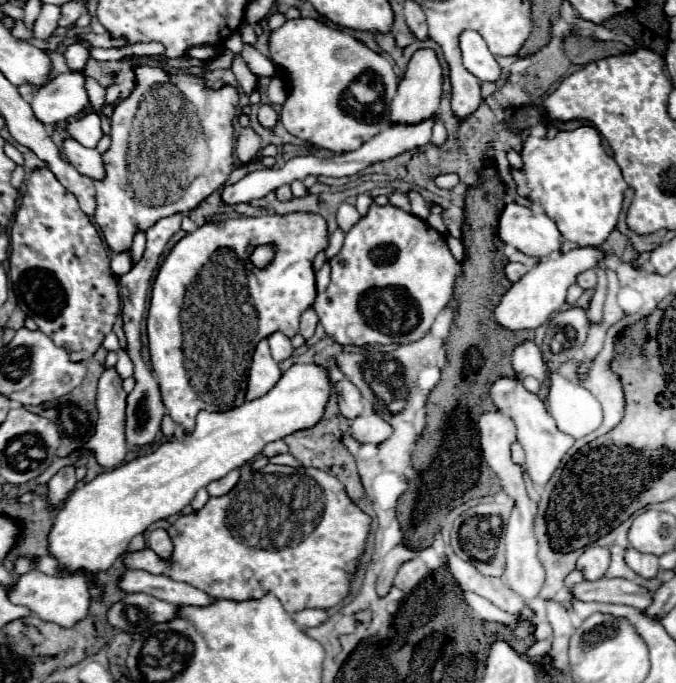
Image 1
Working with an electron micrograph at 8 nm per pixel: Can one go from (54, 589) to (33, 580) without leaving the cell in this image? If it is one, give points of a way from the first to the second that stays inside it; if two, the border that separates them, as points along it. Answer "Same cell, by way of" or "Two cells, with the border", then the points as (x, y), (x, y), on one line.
Same cell, by way of (44, 582)

